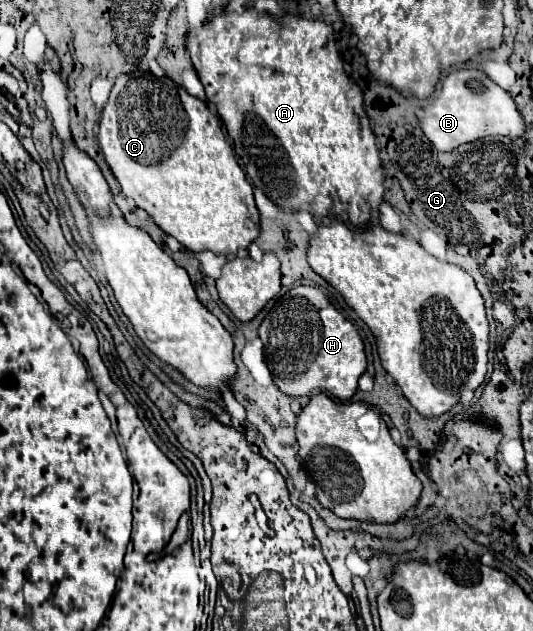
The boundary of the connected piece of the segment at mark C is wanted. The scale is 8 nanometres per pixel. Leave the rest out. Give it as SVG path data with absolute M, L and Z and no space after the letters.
M143 74L143 76L119 76L115 80L115 86L111 90L111 96L101 112L101 120L99 120L99 146L103 150L103 156L105 156L105 162L109 164L113 176L119 180L121 184L121 190L127 198L133 198L137 208L143 208L153 220L155 224L167 232L169 236L177 238L181 246L185 246L187 250L193 250L193 252L203 252L203 250L211 250L215 254L237 254L239 250L247 250L247 246L259 236L259 212L255 208L255 200L253 200L253 188L251 184L247 182L243 170L239 168L235 156L233 156L233 150L231 150L231 144L225 140L225 134L221 130L221 122L219 118L209 110L207 102L191 96L185 88L177 86L171 78L157 78L153 74Z

